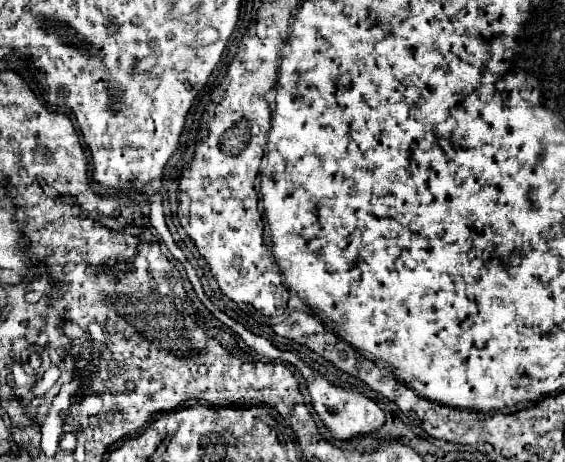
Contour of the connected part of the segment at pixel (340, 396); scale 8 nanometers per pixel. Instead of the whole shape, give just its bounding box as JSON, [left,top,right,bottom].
[309,376,385,440]

